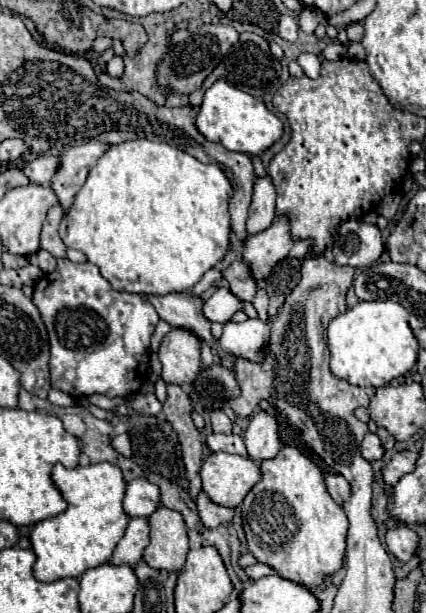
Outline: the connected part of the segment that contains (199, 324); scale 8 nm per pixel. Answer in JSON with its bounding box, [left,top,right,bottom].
[146,293,214,347]

